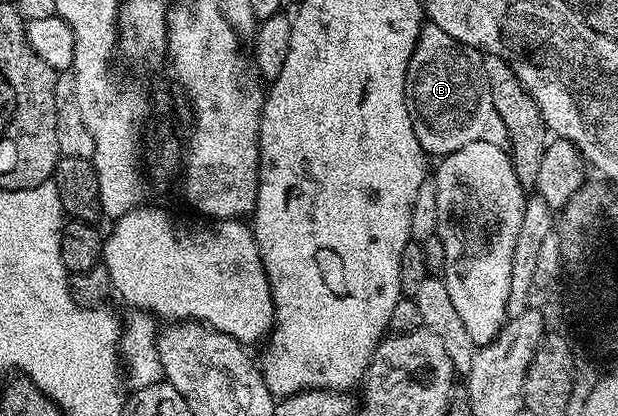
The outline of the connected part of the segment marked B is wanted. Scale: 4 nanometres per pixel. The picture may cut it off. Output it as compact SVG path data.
M427 24L419 33L405 76L405 96L409 116L413 120L413 132L423 153L428 156L451 154L457 148L465 148L465 144L473 144L477 140L501 147L508 145L505 120L501 120L501 116L497 116L497 108L493 108L493 96L489 92L489 80L480 55L471 47L453 40L453 36L441 28Z

